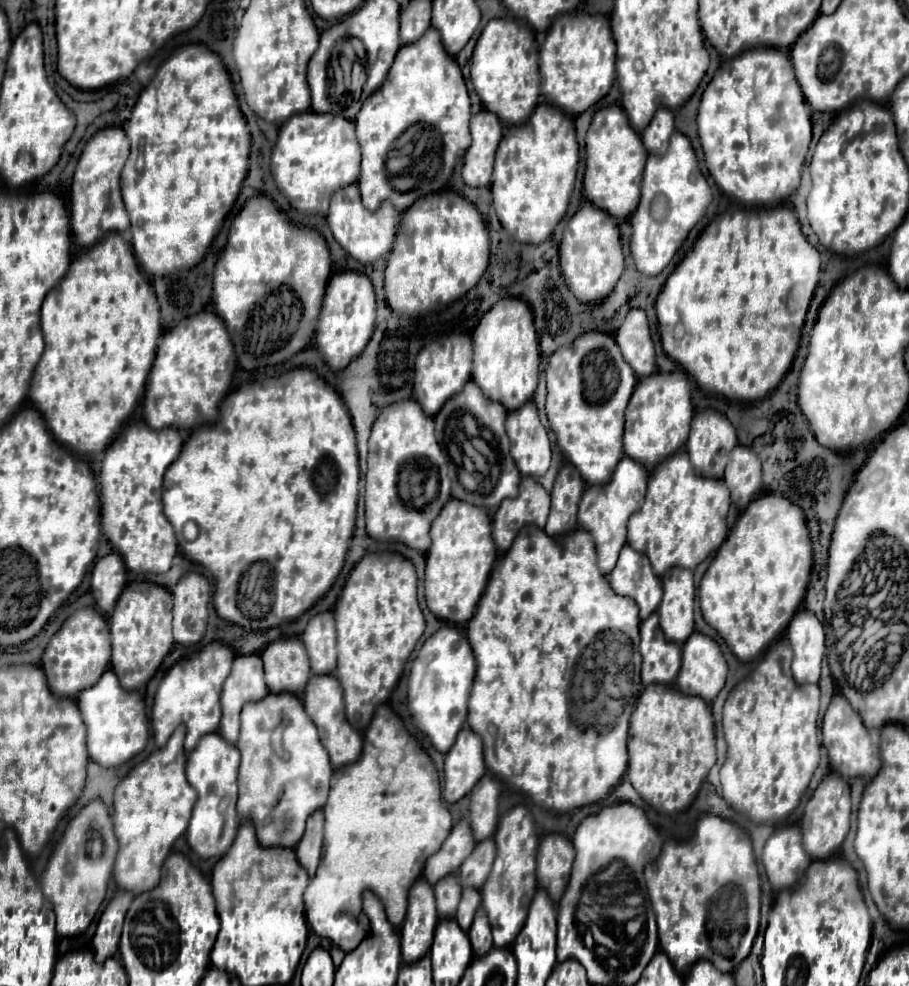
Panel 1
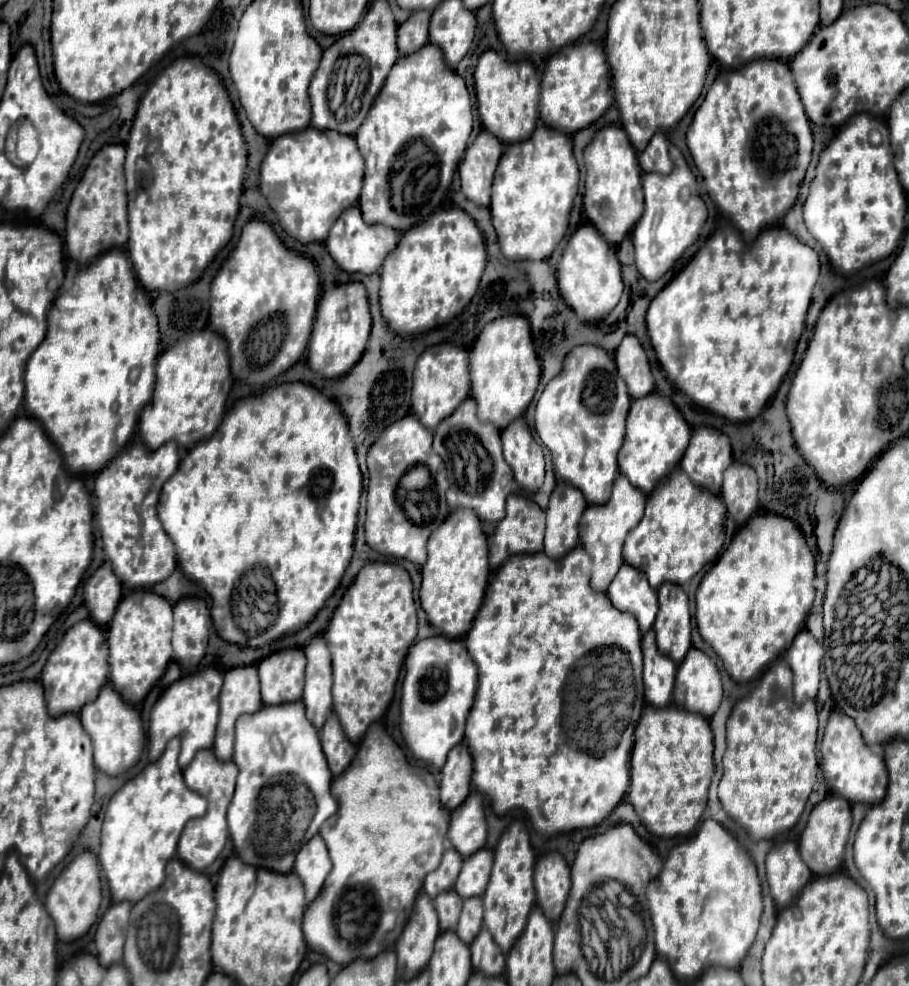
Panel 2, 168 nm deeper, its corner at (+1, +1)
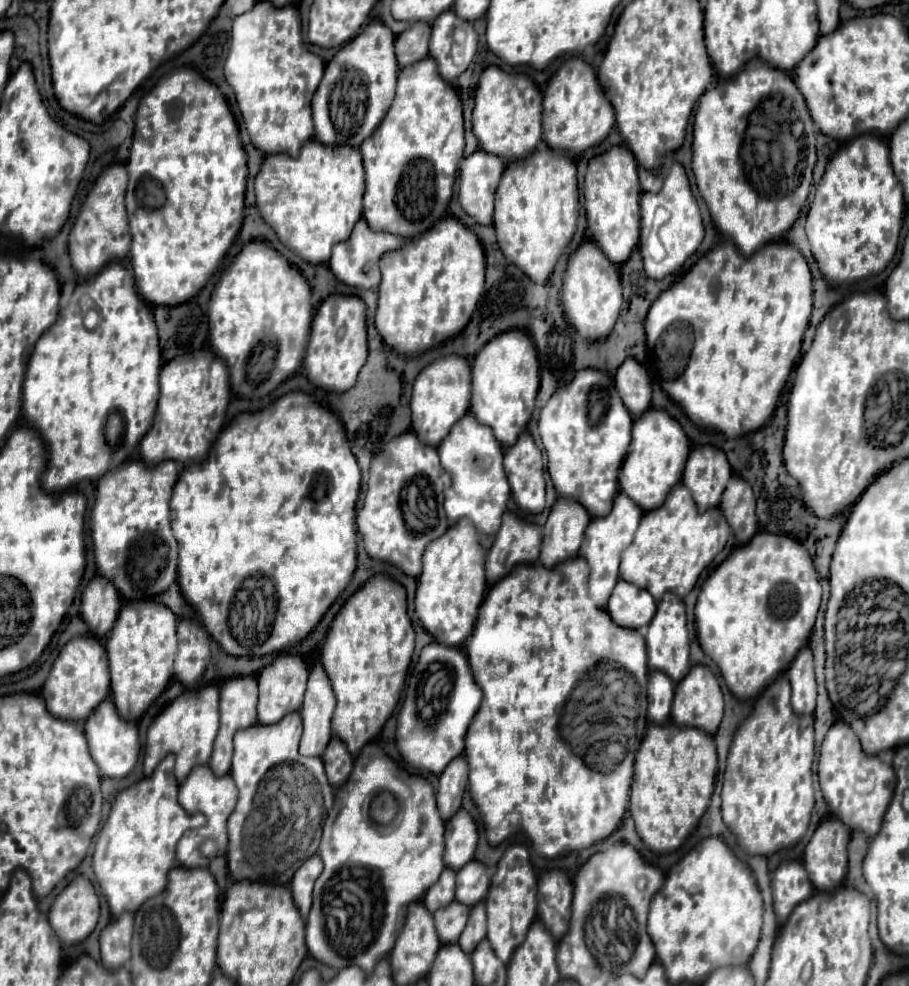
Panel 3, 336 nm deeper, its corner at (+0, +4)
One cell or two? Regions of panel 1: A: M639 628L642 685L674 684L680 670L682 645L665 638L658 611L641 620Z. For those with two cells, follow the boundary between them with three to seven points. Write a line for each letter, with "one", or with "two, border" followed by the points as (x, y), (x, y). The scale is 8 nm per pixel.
A: one

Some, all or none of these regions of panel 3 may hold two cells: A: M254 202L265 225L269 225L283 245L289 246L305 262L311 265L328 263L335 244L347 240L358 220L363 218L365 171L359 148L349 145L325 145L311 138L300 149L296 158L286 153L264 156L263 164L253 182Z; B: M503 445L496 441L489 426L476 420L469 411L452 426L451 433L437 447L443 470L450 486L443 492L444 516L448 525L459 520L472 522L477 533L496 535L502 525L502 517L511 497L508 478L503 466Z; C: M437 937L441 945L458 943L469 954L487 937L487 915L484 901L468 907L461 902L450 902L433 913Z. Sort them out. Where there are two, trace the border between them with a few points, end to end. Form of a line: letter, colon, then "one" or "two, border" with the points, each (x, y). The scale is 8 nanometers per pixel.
A: one
B: one
C: two, border (470, 907), (466, 924), (458, 938), (458, 942)

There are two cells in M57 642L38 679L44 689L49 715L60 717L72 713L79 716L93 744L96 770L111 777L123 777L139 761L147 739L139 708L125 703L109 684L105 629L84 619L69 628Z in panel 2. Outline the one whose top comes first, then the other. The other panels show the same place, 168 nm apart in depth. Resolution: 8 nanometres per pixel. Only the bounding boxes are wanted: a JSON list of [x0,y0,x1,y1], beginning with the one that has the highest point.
[[38,619,110,717],[78,683,147,777]]

